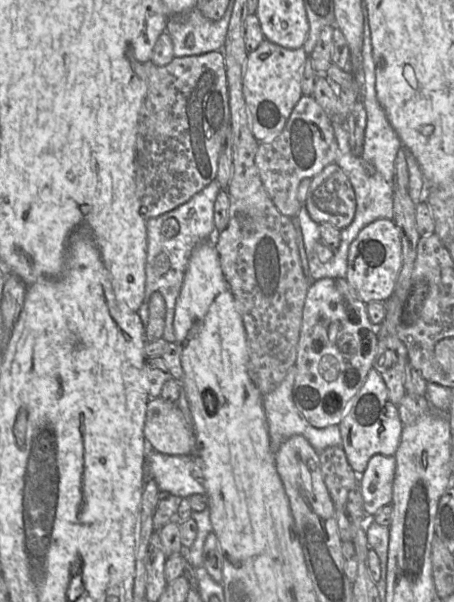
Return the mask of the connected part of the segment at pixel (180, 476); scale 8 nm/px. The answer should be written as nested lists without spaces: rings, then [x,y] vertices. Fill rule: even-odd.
[[[151,445],[146,449],[147,474],[152,477],[159,490],[167,491],[180,498],[192,494],[206,494],[203,484],[191,474],[193,454],[168,455],[155,450]]]

